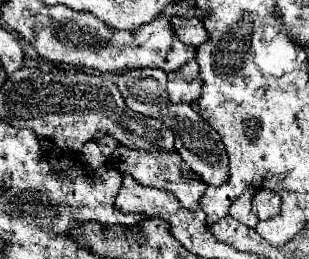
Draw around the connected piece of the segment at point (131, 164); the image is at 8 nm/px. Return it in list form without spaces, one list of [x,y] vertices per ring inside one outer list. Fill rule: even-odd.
[[[117,145],[117,149],[113,151],[113,165],[123,171],[129,173],[133,179],[137,179],[143,185],[149,187],[159,187],[159,189],[167,189],[171,193],[175,193],[175,197],[181,201],[183,207],[195,211],[199,209],[197,201],[203,195],[203,191],[207,189],[207,185],[199,179],[199,175],[193,169],[187,169],[187,163],[181,161],[181,157],[177,153],[143,153],[143,151],[135,151],[135,149],[127,149],[125,145]]]

